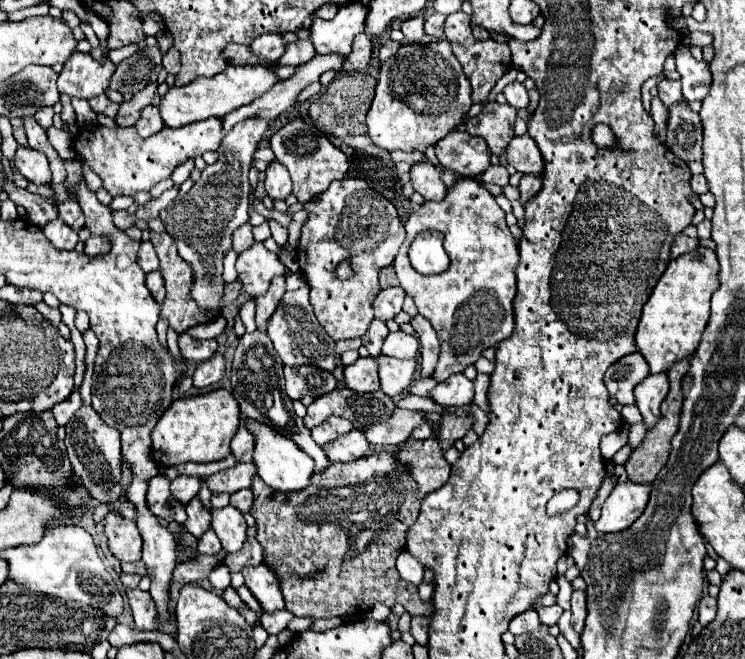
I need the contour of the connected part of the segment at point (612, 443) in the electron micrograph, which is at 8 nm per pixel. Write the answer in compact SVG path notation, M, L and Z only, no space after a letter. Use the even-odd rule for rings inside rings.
M621 426L619 430L607 434L601 438L601 454L605 460L611 460L617 450L621 450L627 444L627 426Z

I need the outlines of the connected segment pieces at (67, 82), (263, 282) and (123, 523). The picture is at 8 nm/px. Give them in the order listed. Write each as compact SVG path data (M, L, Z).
M75 50L73 56L63 64L57 86L61 94L89 100L105 92L111 72L115 72L115 64L109 58L101 58L99 62L91 54Z
M253 242L251 248L239 254L237 258L237 274L243 284L243 290L251 296L259 296L267 292L271 278L285 274L285 266L277 260L277 254L269 252L261 242Z
M109 512L103 520L103 528L105 528L109 550L119 562L141 560L141 540L133 520Z

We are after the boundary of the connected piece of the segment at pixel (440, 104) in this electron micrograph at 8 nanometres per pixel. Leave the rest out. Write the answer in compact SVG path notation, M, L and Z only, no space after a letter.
M447 40L403 44L395 56L381 64L377 92L367 114L369 136L385 150L425 152L427 146L437 144L461 124L471 104L471 86Z

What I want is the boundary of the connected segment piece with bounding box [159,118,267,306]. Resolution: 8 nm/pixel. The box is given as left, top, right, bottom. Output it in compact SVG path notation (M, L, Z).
M247 118L235 124L219 146L219 160L207 166L201 178L187 194L179 194L161 214L161 222L171 232L179 256L187 260L195 272L195 284L191 298L203 306L219 304L223 296L223 254L231 246L231 234L235 228L249 220L249 168L253 152L267 130L267 120Z

